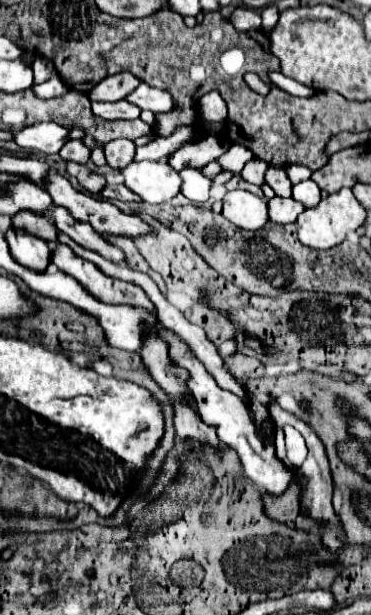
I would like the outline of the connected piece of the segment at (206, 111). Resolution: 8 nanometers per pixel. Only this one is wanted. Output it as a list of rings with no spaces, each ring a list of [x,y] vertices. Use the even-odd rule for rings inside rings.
[[[210,91],[210,93],[202,95],[200,101],[198,101],[198,107],[200,107],[198,113],[204,119],[214,119],[214,121],[224,121],[226,119],[226,103],[220,97],[218,91]]]

